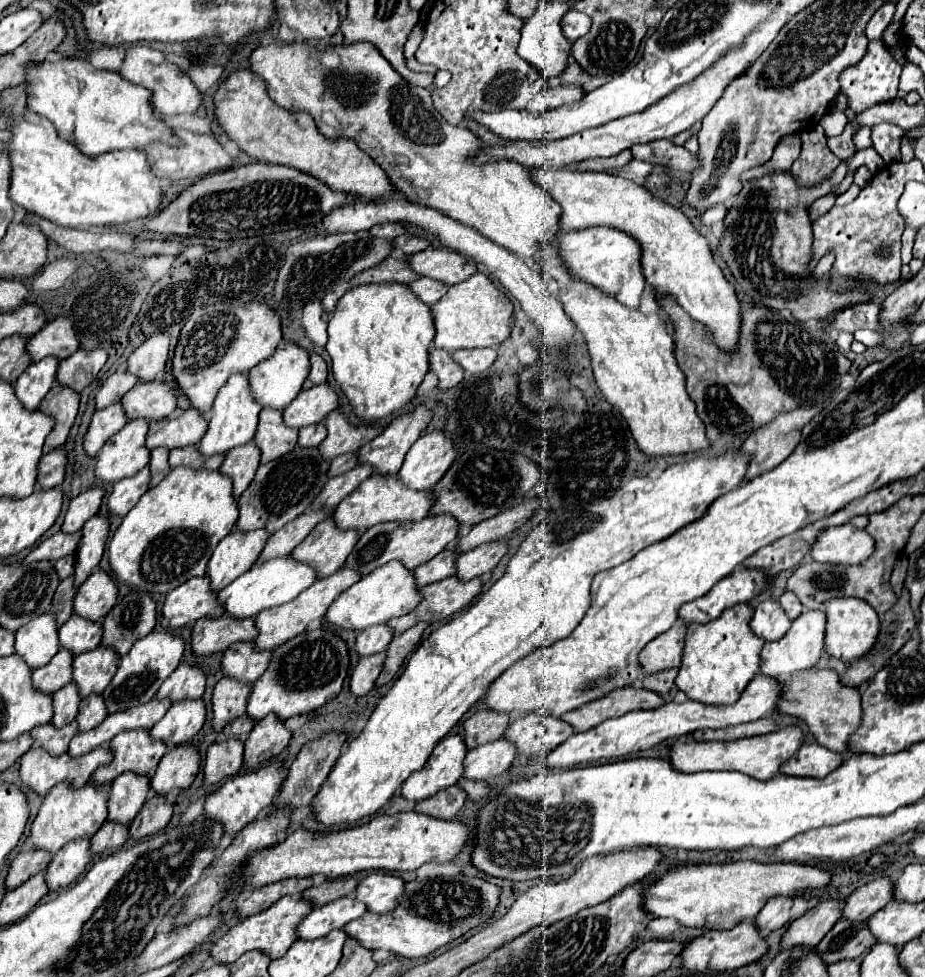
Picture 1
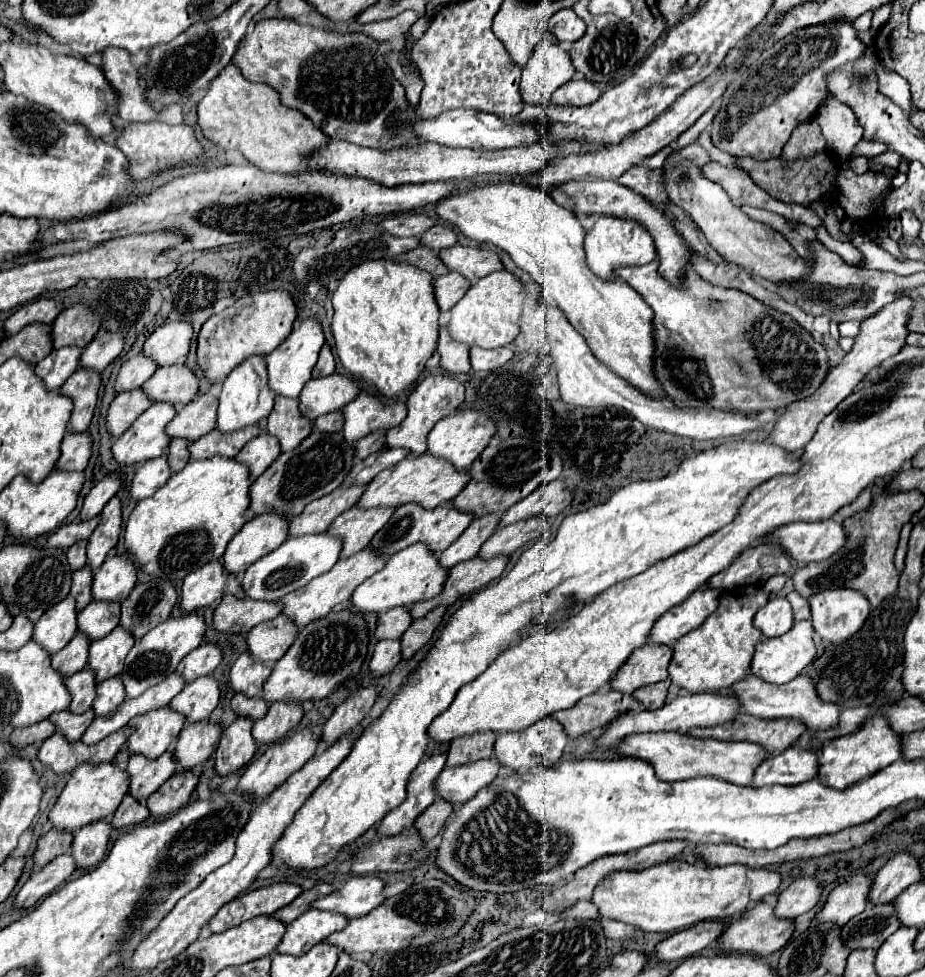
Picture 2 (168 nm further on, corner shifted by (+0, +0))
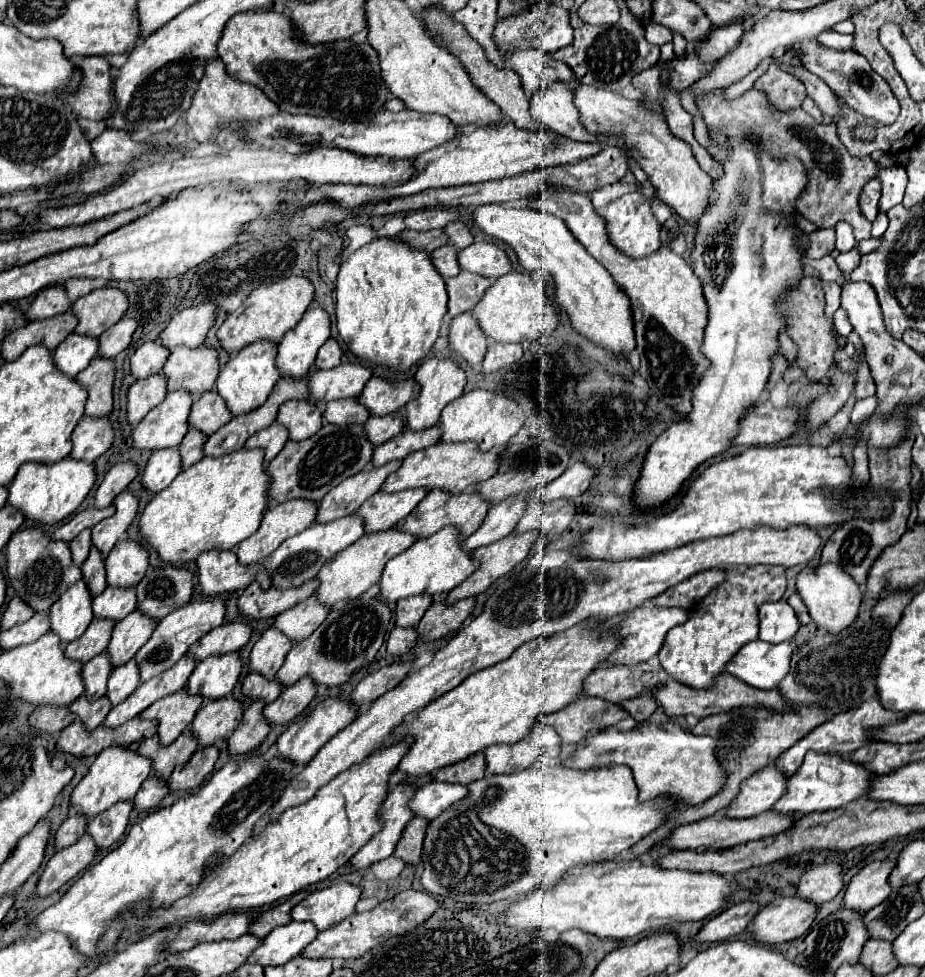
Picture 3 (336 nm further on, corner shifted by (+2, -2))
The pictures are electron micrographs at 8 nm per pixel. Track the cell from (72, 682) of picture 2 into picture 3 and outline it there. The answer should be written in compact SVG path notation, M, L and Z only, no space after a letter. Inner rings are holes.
M102 652L82 668L82 682L84 682L84 696L88 700L98 700L104 696L104 688L108 682L108 676L112 672L112 666L108 664L108 654Z

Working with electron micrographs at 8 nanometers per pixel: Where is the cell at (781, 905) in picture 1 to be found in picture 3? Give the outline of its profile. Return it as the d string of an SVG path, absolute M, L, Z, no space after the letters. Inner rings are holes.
M838 864L810 868L798 882L798 896L814 906L830 902L842 890L842 870Z

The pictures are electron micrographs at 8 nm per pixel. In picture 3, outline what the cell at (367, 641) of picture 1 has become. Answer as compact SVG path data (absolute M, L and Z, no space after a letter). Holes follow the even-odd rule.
M410 596L404 598L396 604L396 626L400 628L412 628L416 622L420 622L420 618L424 616L424 612L428 610L428 606L432 604L432 596Z

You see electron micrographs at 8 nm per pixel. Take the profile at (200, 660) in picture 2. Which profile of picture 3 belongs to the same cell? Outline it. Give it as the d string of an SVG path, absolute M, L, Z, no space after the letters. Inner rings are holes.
M230 622L214 628L202 640L192 644L188 654L196 662L206 660L208 656L222 656L240 650L250 638L250 626L246 622Z

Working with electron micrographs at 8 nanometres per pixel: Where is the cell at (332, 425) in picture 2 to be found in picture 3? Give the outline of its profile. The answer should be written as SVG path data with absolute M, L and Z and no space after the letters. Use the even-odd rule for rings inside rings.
M356 398L352 400L336 400L328 402L324 410L324 420L336 426L350 426L350 424L364 424L368 420L368 410L358 404Z

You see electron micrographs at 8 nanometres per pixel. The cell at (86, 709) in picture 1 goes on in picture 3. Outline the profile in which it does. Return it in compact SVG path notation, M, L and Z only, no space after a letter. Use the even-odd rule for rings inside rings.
M130 660L128 664L112 670L108 678L106 698L110 700L112 706L118 706L122 700L126 700L126 696L130 696L138 688L138 684L140 680L136 676L136 662Z

